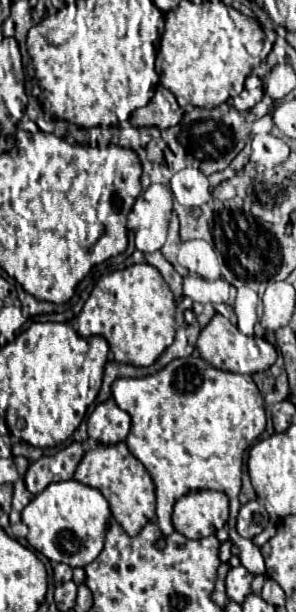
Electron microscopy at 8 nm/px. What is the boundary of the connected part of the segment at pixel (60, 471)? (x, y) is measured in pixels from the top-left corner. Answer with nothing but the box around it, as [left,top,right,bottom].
[24,443,84,495]

